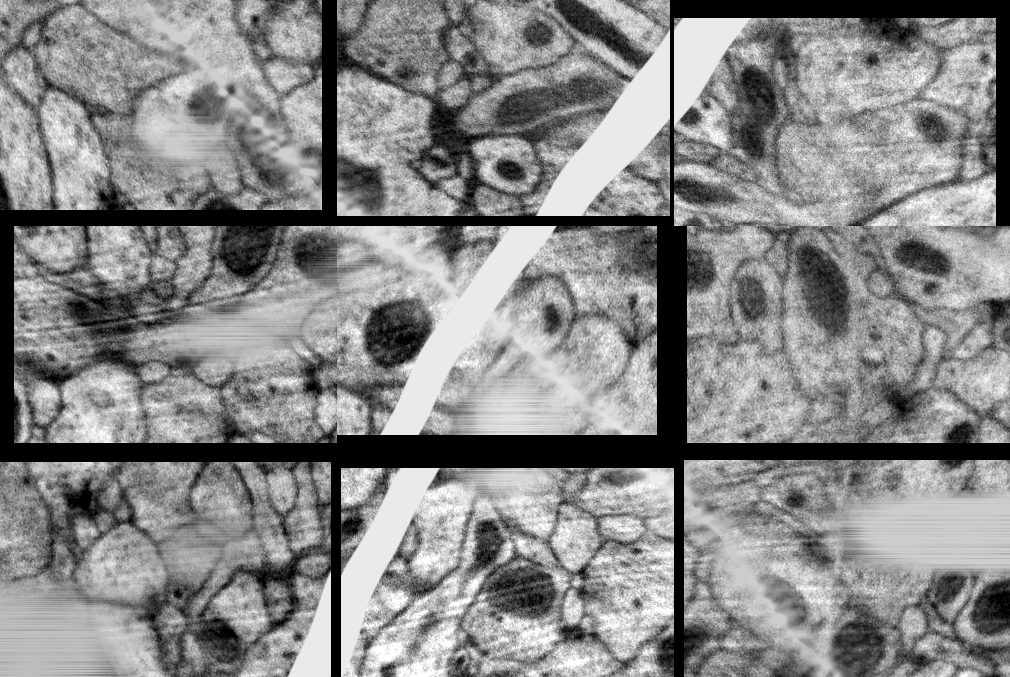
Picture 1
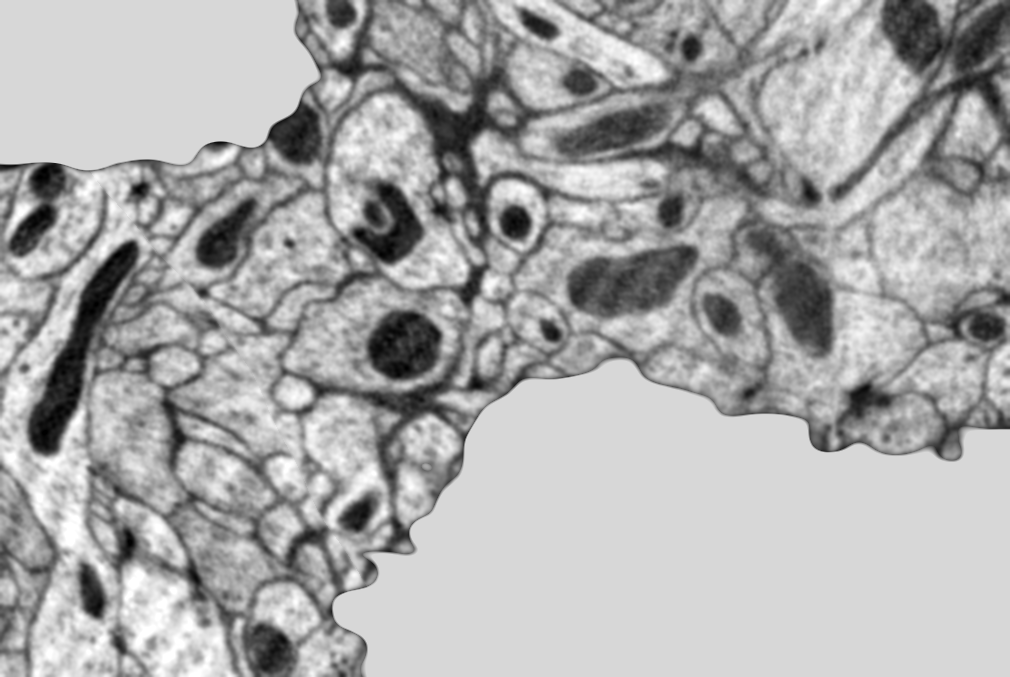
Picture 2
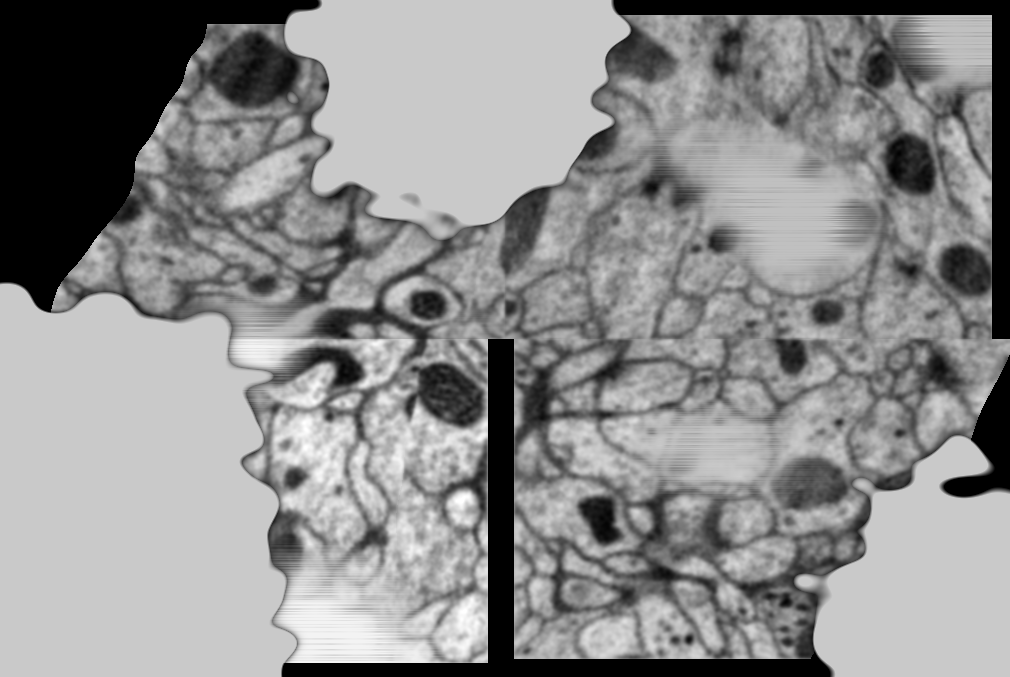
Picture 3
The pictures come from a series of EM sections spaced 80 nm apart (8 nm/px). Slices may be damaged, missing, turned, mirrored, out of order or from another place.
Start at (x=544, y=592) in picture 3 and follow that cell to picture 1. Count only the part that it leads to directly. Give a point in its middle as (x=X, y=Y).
(x=244, y=553)

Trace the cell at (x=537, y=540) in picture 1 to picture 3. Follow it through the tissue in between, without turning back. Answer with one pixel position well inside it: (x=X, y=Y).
(x=708, y=384)

